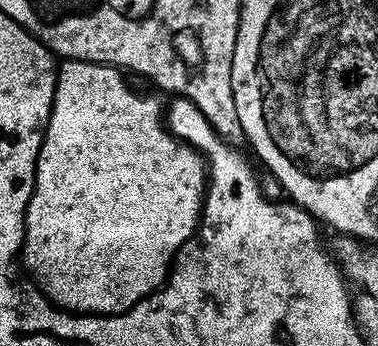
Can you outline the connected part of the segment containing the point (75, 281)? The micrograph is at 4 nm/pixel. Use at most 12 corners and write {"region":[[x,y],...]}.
{"region":[[65,60],[23,262],[124,314],[198,233],[207,163],[118,67]]}

